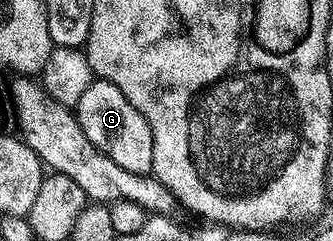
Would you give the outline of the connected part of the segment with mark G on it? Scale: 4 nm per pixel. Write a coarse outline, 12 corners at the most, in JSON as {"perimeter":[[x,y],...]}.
{"perimeter":[[95,79],[76,115],[116,166],[151,175],[144,114]]}

